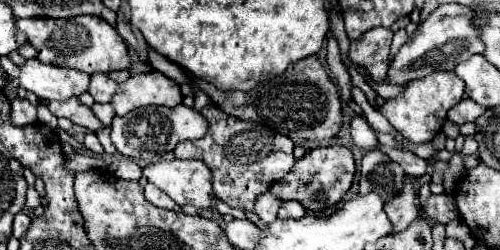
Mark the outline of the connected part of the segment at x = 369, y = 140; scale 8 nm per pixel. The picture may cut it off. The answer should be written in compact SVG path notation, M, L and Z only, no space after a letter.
M354 115L352 121L350 121L350 135L352 135L352 141L356 147L360 149L378 149L380 147L380 141L378 141L378 131L368 123L366 115Z

